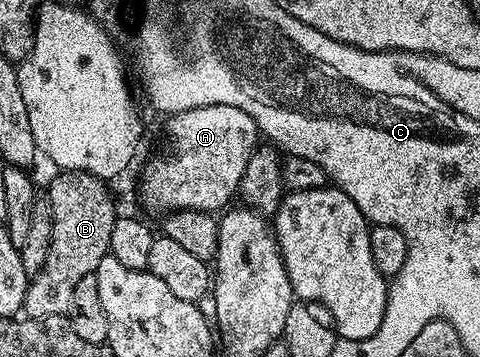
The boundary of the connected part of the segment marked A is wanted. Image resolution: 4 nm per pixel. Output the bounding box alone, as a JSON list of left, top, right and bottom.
[141,104,259,214]

